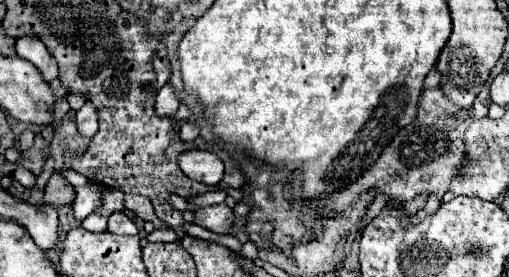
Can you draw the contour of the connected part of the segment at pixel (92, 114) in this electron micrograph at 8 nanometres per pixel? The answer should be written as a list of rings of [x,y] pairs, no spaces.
[[[85,102],[85,106],[77,112],[77,128],[79,128],[79,132],[83,134],[83,136],[87,136],[87,138],[91,138],[95,132],[97,132],[97,128],[99,128],[99,122],[97,122],[97,110],[89,104],[89,102]]]

